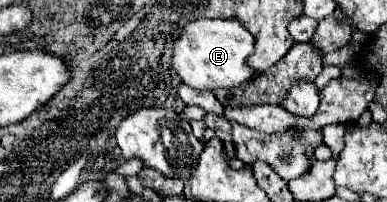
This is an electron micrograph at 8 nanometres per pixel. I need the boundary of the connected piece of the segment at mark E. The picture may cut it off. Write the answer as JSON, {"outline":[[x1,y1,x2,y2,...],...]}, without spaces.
{"outline":[[195,19,187,23,175,41,171,67,177,71,177,75,183,79,185,85,213,91,217,87,237,87,253,77,257,77,257,71,253,71,245,59,253,53,255,39,251,33,237,21,237,19]]}

